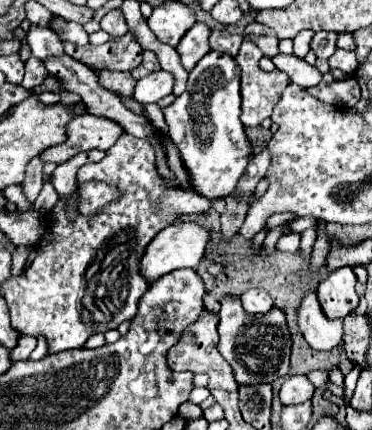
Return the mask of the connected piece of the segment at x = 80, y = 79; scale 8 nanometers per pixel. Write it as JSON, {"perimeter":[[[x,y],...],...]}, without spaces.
{"perimeter":[[[62,55],[62,57],[58,57],[58,59],[50,59],[50,61],[46,61],[44,65],[46,65],[48,73],[54,75],[54,79],[60,79],[64,91],[78,93],[78,95],[82,97],[82,101],[86,101],[88,113],[98,115],[98,117],[102,115],[104,119],[116,121],[116,123],[122,125],[124,131],[130,133],[130,135],[136,135],[136,137],[142,137],[142,139],[146,139],[146,137],[150,135],[150,125],[146,125],[146,119],[140,117],[140,115],[136,115],[136,113],[132,113],[130,109],[126,109],[120,97],[114,97],[112,93],[106,93],[106,89],[102,89],[102,87],[98,85],[98,77],[94,75],[94,71],[88,71],[86,65],[74,61],[72,57],[66,57],[66,55]]]}

